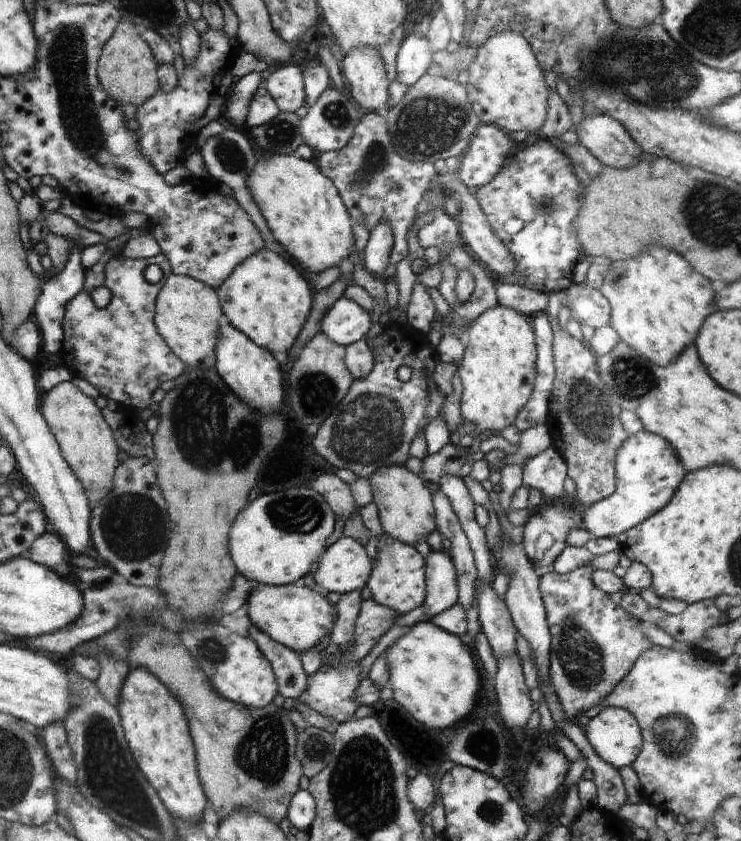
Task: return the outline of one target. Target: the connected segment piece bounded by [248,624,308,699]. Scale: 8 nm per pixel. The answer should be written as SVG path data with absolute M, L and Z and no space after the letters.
M250 624L248 632L260 652L270 661L279 693L286 698L300 698L308 684L308 675L302 667L300 654L272 640L254 624Z

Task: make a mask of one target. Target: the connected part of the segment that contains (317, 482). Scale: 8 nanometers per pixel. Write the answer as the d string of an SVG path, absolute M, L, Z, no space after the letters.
M324 474L314 478L312 489L321 494L332 508L337 519L348 520L357 509L352 490L337 475Z

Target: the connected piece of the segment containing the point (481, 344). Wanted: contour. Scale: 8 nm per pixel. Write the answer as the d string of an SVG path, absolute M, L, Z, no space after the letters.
M500 305L475 318L468 330L467 347L460 362L458 378L462 382L461 416L472 422L482 437L486 436L489 430L502 432L504 428L514 424L518 412L524 408L532 394L537 373L536 359L536 339L531 318Z

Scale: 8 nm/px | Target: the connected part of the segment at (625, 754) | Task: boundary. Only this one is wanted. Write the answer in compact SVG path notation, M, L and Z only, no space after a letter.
M604 708L587 722L584 731L594 752L614 768L630 766L640 754L640 726L624 708Z

